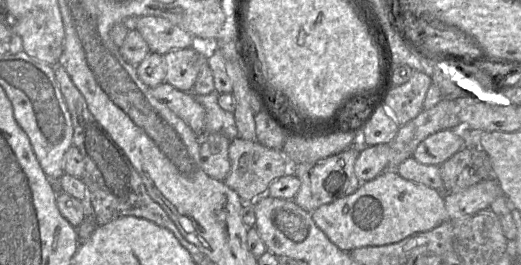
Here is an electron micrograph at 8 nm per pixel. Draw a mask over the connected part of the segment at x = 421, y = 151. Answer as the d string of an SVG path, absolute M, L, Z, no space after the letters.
M462 127L438 131L424 139L416 148L413 157L426 165L440 166L464 147Z

